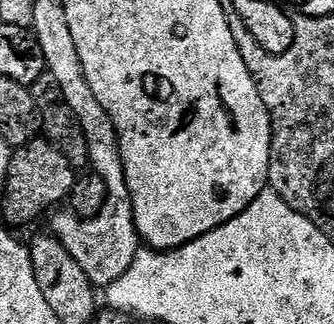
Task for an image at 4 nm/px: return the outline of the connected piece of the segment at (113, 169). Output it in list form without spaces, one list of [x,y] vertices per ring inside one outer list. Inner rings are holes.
[[[96,103],[90,110],[91,159],[93,171],[105,180],[106,198],[100,214],[94,217],[79,217],[69,210],[58,210],[51,215],[49,228],[57,237],[96,288],[105,288],[127,272],[132,260],[142,246],[141,236],[135,225],[135,211],[132,208],[131,191],[128,190],[127,176],[124,174],[122,153],[119,150],[117,132],[108,114]]]

